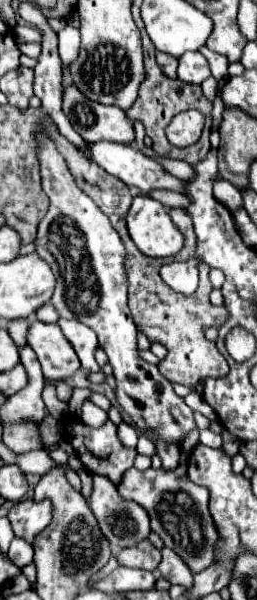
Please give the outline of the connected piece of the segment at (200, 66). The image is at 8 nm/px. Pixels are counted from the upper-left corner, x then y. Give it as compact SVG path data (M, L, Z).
M187 52L179 58L179 80L189 84L201 84L209 76L209 64L201 52Z

